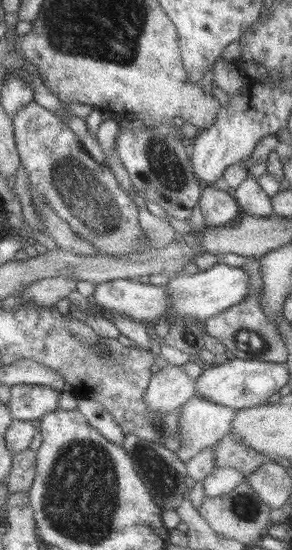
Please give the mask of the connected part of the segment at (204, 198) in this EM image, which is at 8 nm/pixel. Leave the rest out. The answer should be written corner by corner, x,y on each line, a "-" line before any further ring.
215,185
204,187
204,192
201,195
199,204
202,207
206,222
210,227
225,227
236,222
243,215
243,211
238,204
237,198
232,194
230,195
228,190
224,191
215,188

